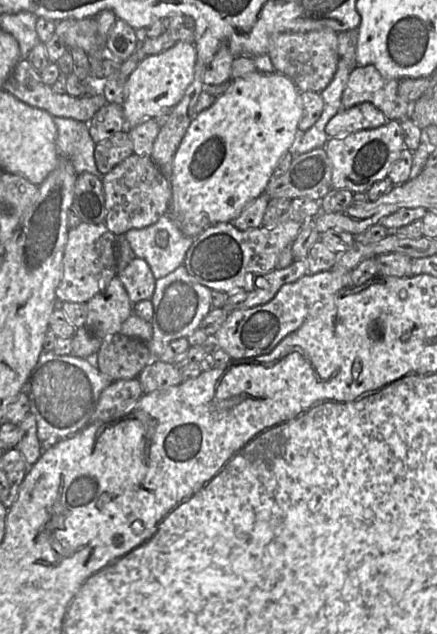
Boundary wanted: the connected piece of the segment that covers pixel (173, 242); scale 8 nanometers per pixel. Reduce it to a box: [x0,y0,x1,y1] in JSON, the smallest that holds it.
[124,214,194,280]

